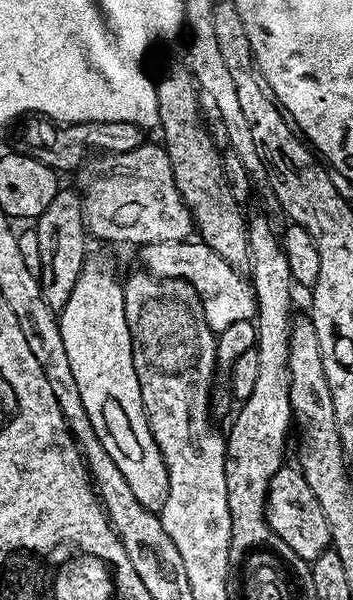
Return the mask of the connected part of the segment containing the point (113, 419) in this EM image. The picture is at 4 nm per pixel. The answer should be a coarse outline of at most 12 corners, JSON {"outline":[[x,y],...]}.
{"outline":[[87,259],[58,316],[96,438],[149,512],[168,502],[124,284]]}

